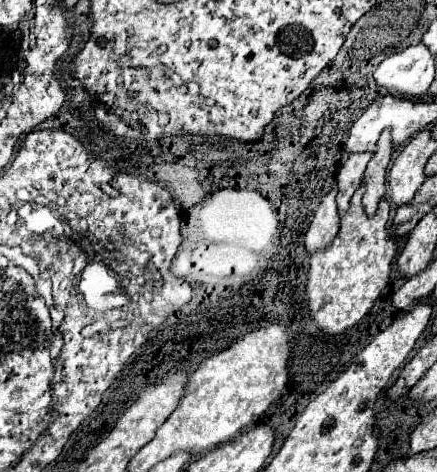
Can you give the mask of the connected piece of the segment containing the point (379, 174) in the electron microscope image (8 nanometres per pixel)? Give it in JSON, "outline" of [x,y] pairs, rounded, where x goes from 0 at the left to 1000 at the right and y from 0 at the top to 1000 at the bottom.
{"outline":[[[879,273],[870,286],[870,299],[860,307],[860,324],[833,367],[838,409],[833,409],[828,430],[833,430],[838,456],[860,451],[865,426],[874,422],[874,413],[883,405],[883,354],[897,337],[897,324],[902,324],[902,307],[897,307],[897,290],[892,290],[892,273]]]}

